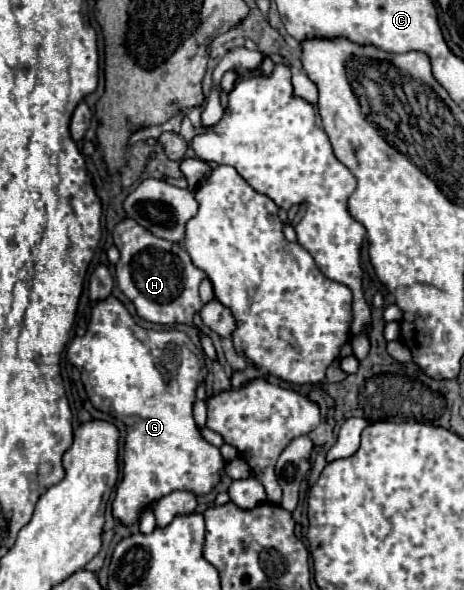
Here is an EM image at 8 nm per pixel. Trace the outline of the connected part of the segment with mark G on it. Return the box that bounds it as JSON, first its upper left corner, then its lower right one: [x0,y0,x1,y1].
[67,295,223,525]

